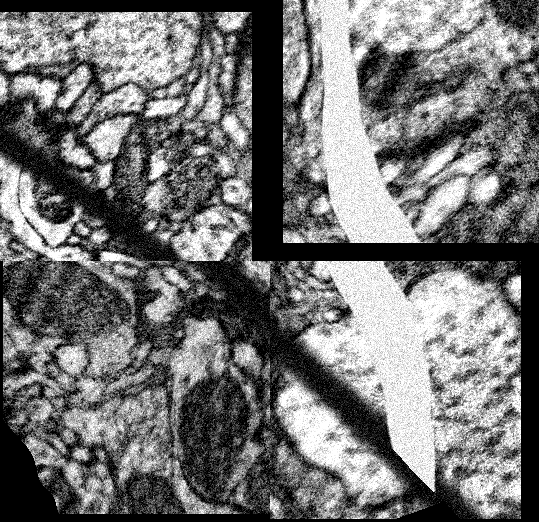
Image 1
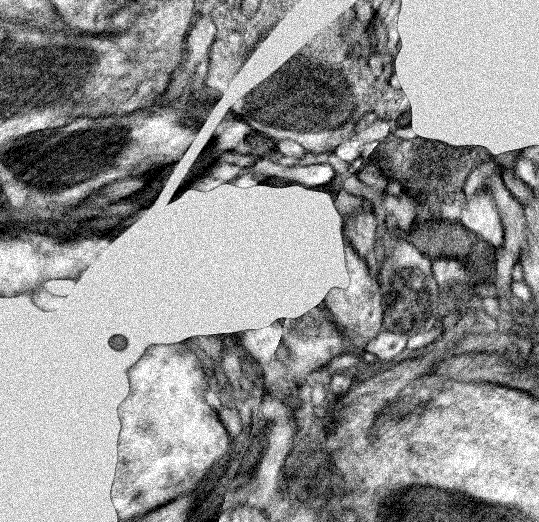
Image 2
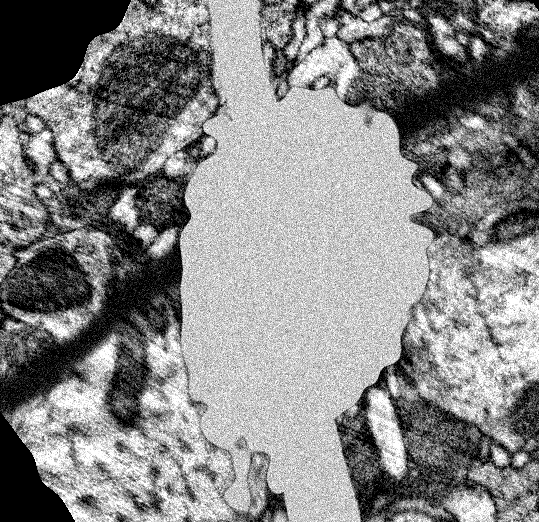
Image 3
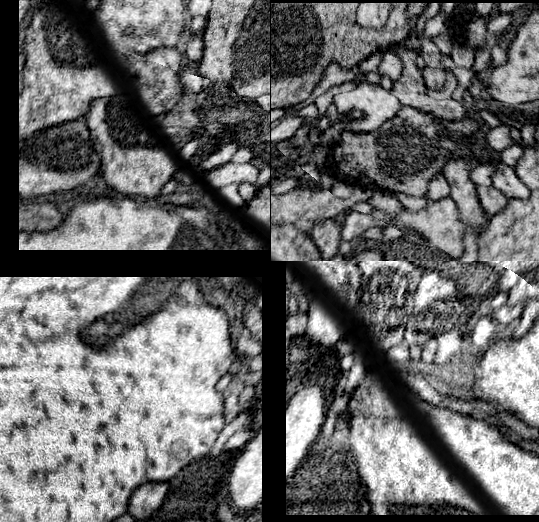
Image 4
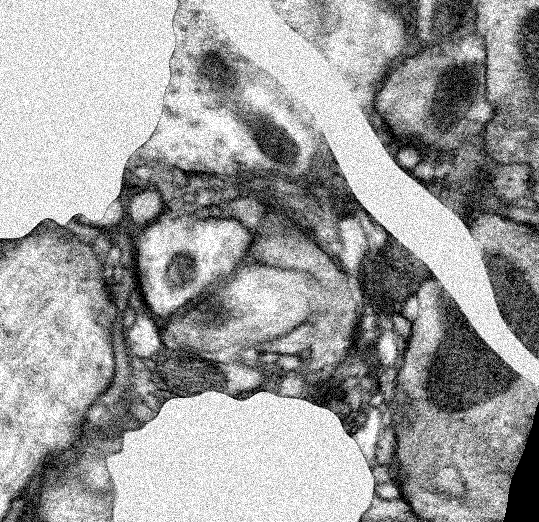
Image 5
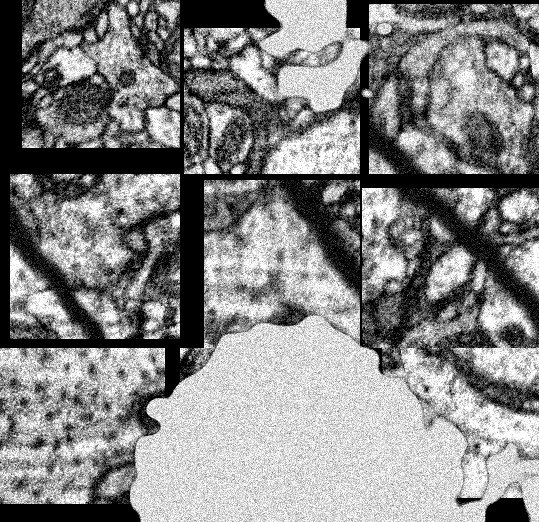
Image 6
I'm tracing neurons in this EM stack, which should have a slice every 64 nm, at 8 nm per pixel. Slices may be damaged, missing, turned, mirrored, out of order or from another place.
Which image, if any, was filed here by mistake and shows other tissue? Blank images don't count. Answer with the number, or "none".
none

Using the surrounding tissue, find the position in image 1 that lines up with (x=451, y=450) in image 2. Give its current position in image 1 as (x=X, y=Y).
(x=435, y=1)

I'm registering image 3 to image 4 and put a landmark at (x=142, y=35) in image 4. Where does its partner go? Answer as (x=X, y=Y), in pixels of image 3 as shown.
(x=4, y=176)

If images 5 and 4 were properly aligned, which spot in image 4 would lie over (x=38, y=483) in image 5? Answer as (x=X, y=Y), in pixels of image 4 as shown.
(x=526, y=445)

